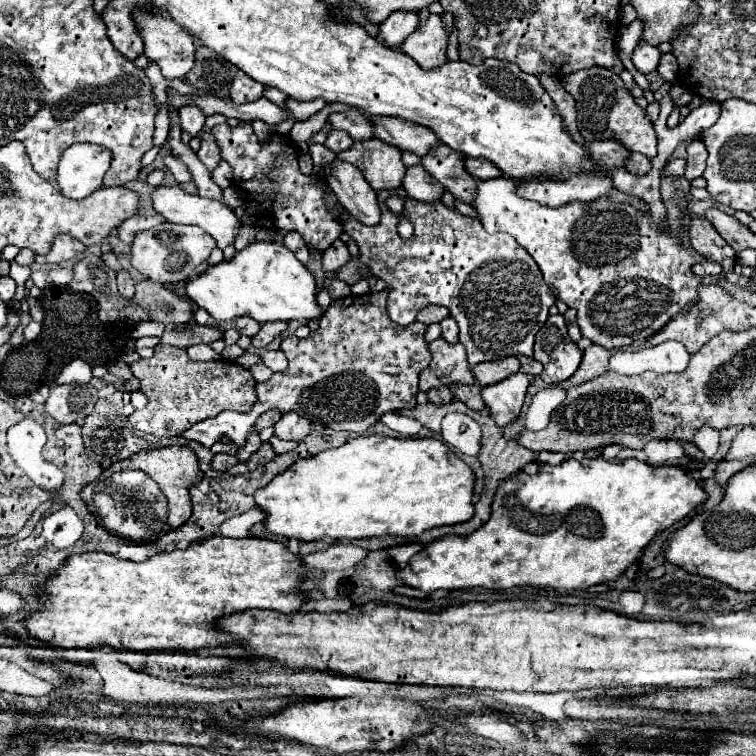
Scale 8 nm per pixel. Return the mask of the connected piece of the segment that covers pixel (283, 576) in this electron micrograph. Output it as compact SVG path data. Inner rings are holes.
M211 536L203 542L193 542L185 550L171 550L171 552L161 552L155 554L143 562L131 562L131 560L121 560L111 554L103 552L83 552L83 554L71 554L59 568L57 574L49 576L47 582L43 584L41 590L37 590L37 602L39 610L31 612L29 618L25 618L25 628L29 630L29 636L49 644L49 646L59 646L59 648L97 648L97 646L111 646L117 650L139 650L139 652L155 652L155 650L199 650L199 648L215 648L215 646L225 646L231 644L233 640L219 632L215 628L215 620L223 614L233 614L233 612L243 612L249 608L263 608L263 610L275 610L275 612L297 612L301 606L301 576L299 570L301 560L289 552L281 542L275 540L265 540L265 538L221 538L221 536Z

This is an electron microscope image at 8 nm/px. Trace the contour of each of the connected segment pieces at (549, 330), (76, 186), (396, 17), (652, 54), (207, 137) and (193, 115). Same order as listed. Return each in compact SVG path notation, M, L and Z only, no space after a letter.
M561 314L549 316L543 328L535 336L535 360L539 360L545 368L541 378L545 384L557 384L573 376L573 372L581 364L583 352L571 342L567 334L567 326Z
M91 144L69 146L59 162L57 182L67 198L81 200L103 188L103 176L109 170L111 154L107 148Z
M393 12L385 22L381 22L381 40L385 46L399 46L407 36L411 36L419 26L419 16L415 12Z
M641 38L637 48L635 48L635 52L633 52L633 56L631 56L631 60L633 60L633 64L635 64L635 68L639 72L647 74L647 72L657 68L661 56L663 54L661 54L661 50L657 46L651 46L649 42L645 42L645 38Z
M207 130L207 132L203 134L203 142L201 142L201 148L199 148L197 156L199 156L199 160L201 160L209 170L215 170L215 168L219 166L221 156L219 156L219 148L217 148L213 136L211 136L211 130Z
M187 104L179 110L179 118L181 118L181 128L185 132L189 132L191 136L197 136L199 130L203 128L205 124L205 114L203 110L199 110L199 106L195 104Z

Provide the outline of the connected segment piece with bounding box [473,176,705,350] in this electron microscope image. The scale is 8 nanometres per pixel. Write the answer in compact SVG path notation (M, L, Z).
M493 178L477 182L477 198L473 208L487 232L511 234L539 264L541 274L557 300L563 300L569 308L577 310L577 324L581 334L593 344L607 350L619 350L633 342L653 336L669 320L673 320L689 302L697 300L697 286L701 278L693 274L691 266L705 260L693 248L683 248L673 236L663 232L657 224L651 224L637 208L629 204L607 204L607 200L595 200L595 204L567 204L567 208L547 208L539 202L519 198L513 192L513 180Z

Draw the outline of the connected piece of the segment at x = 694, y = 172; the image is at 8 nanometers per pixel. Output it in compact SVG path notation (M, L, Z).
M693 140L687 146L687 168L685 168L685 178L691 182L699 178L705 172L705 160L707 160L707 148L703 142Z

